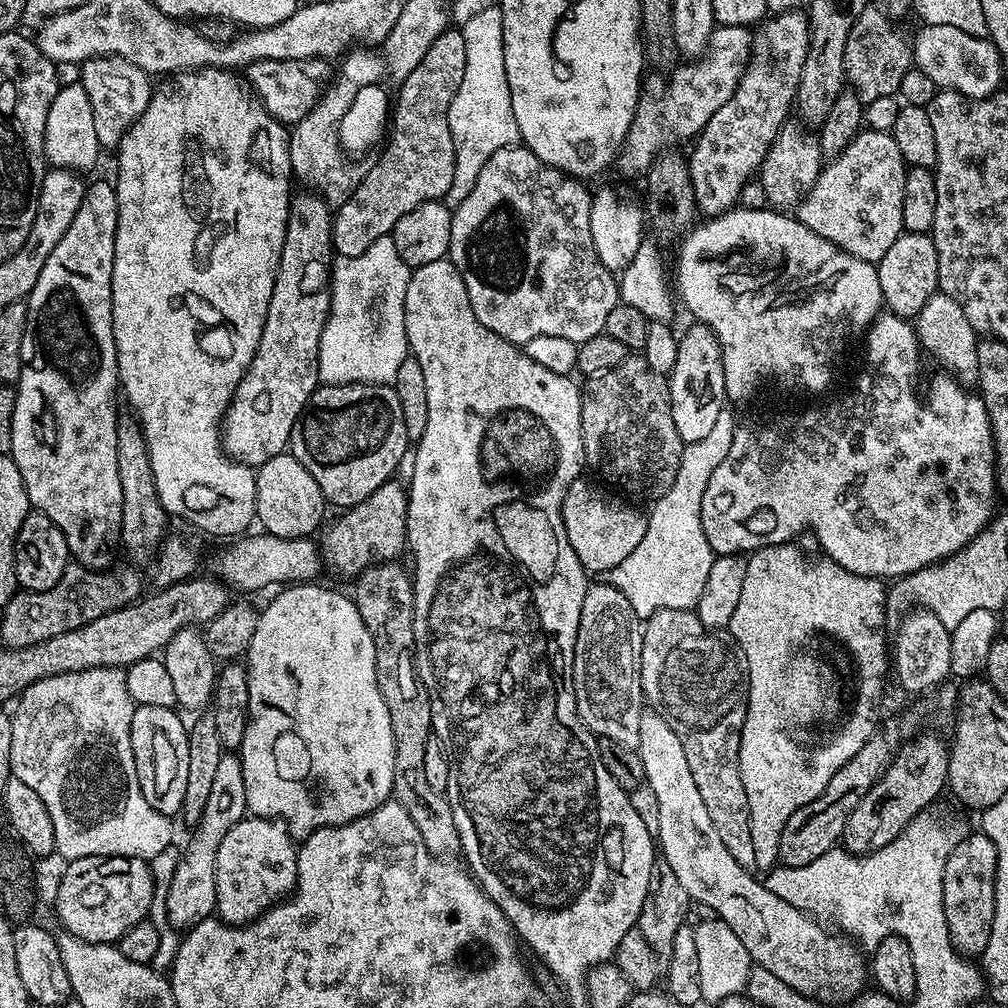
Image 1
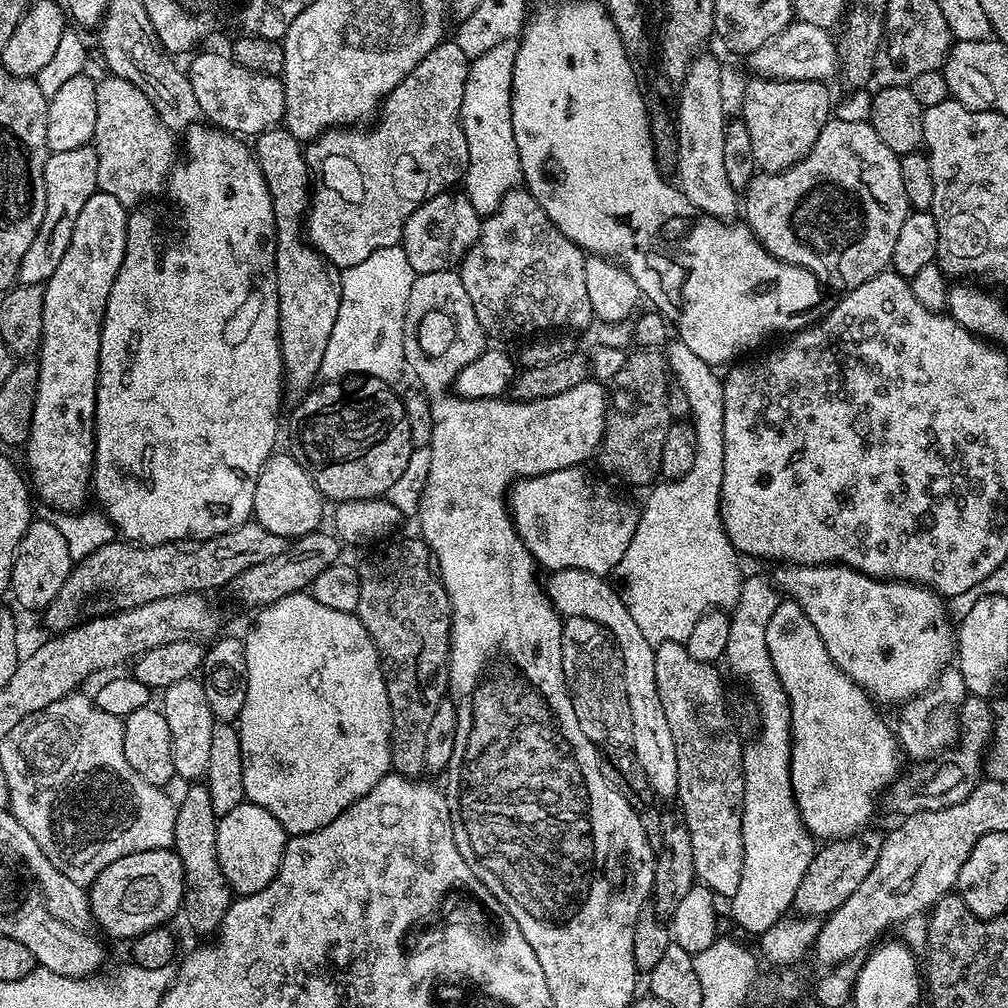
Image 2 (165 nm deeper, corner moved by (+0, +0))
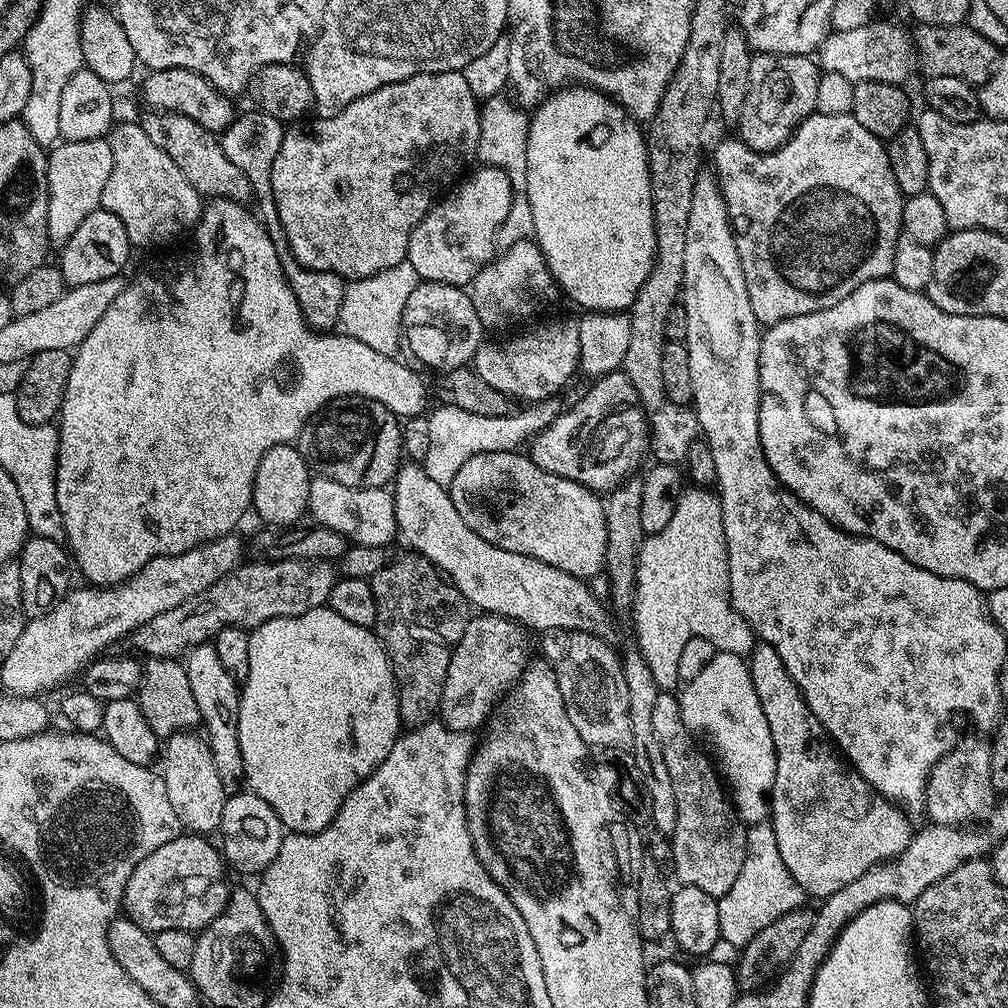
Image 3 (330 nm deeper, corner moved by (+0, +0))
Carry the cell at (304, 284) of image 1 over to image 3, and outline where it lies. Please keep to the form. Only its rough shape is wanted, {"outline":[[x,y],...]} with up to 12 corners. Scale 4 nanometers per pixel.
{"outline":[[259,110],[218,139],[246,174],[258,219],[313,330],[339,325],[345,281],[303,268],[270,186],[285,125]]}

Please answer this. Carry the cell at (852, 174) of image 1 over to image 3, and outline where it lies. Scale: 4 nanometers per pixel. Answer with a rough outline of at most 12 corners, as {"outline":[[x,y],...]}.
{"outline":[[807,116],[712,152],[762,326],[891,277],[885,141]]}

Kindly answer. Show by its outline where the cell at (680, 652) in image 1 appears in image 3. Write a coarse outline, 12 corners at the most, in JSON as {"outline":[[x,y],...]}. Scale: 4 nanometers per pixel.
{"outline":[[671,691],[654,702],[678,814],[671,871],[717,898],[748,828]]}

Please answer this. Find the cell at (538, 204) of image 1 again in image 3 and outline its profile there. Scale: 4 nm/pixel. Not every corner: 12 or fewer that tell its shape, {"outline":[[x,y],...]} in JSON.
{"outline":[[532,238],[472,279],[486,330],[530,319],[557,292]]}

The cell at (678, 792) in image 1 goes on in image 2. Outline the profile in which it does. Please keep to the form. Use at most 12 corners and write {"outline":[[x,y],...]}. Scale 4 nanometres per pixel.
{"outline":[[605,577],[546,580],[561,617],[598,622],[620,649],[630,745],[657,797],[675,797],[678,758],[654,678],[655,647]]}

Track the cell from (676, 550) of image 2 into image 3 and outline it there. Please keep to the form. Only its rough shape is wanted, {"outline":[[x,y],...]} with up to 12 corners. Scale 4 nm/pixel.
{"outline":[[681,491],[645,535],[630,605],[662,690],[690,638],[751,657],[720,497]]}

